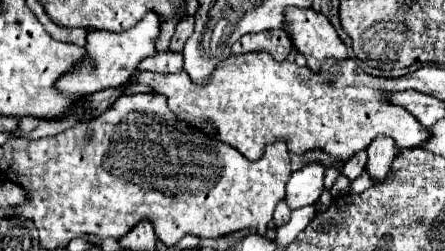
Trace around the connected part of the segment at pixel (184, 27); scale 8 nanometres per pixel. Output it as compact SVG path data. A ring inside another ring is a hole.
M194 17L190 19L182 19L182 23L178 23L176 25L176 31L174 31L174 35L172 35L172 43L170 43L170 51L174 51L174 53L180 53L182 51L182 47L184 47L184 43L186 43L186 39L192 35L192 31L194 31Z

